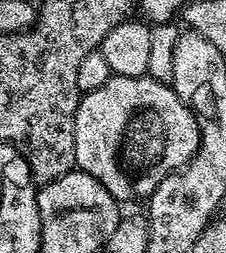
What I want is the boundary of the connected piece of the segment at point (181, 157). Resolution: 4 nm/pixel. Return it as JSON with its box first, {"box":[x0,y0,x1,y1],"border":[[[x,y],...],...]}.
{"box":[74,75,199,201],"border":[[[113,75],[102,89],[81,94],[74,121],[76,167],[97,179],[117,201],[147,200],[166,176],[192,160],[199,144],[196,115],[169,84],[142,75]]]}

